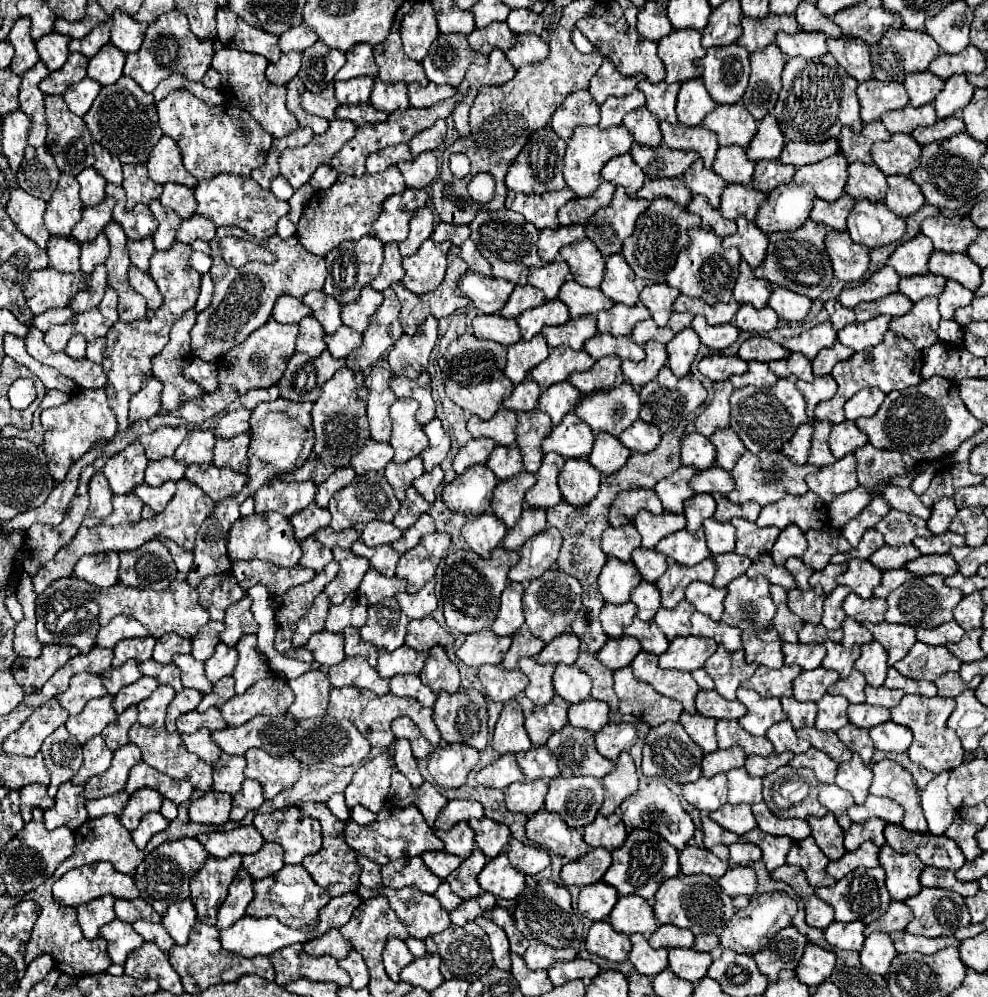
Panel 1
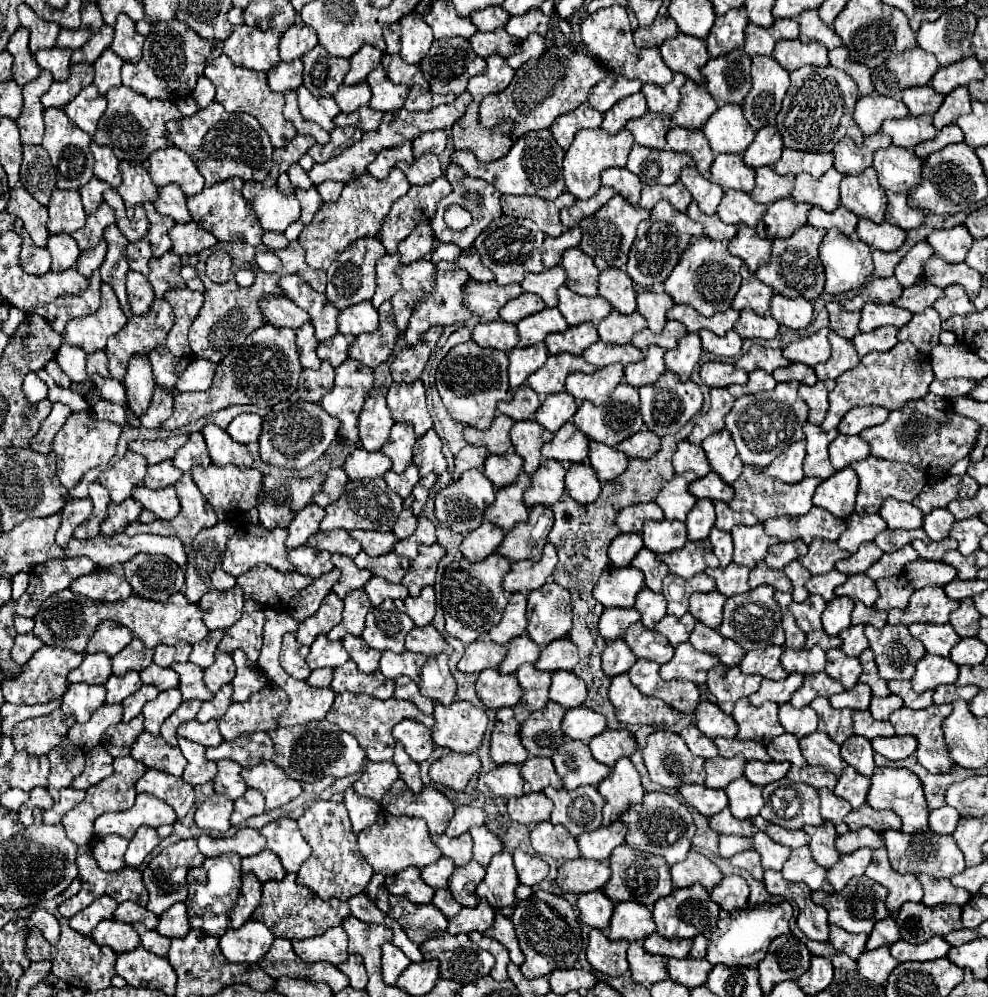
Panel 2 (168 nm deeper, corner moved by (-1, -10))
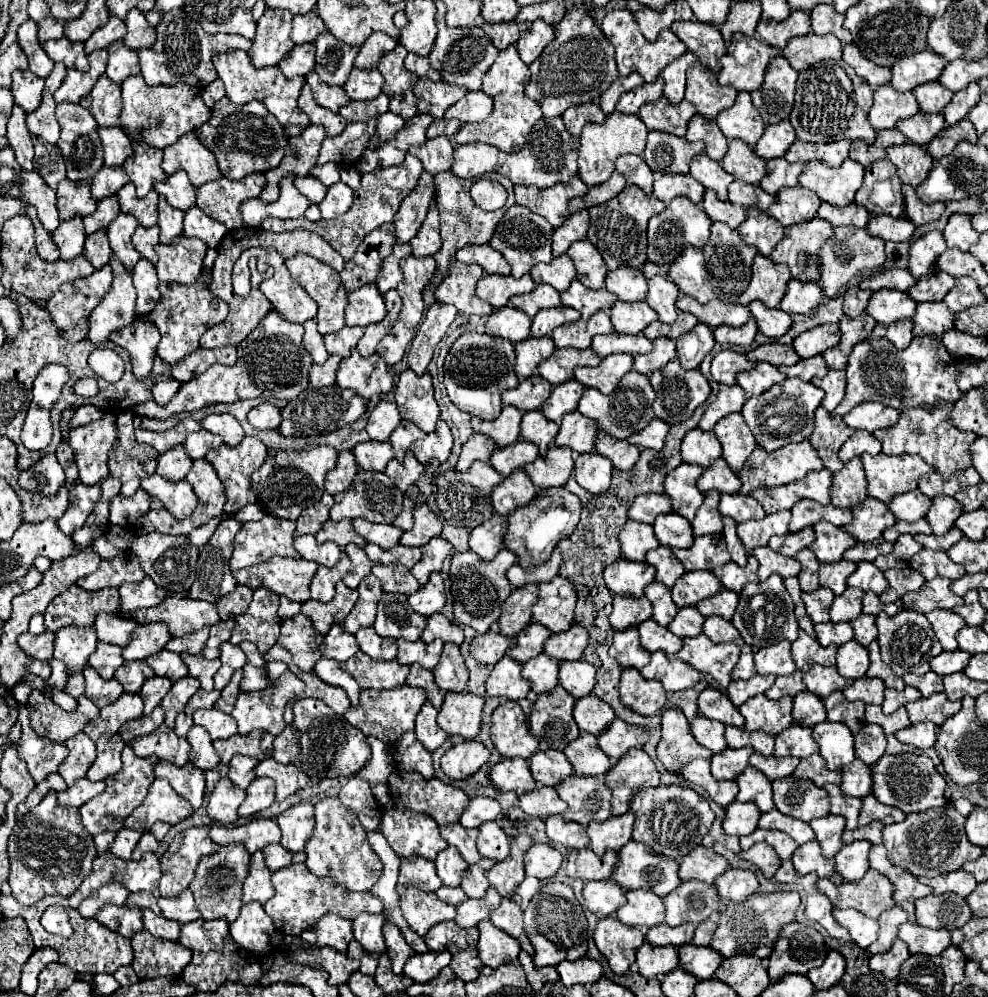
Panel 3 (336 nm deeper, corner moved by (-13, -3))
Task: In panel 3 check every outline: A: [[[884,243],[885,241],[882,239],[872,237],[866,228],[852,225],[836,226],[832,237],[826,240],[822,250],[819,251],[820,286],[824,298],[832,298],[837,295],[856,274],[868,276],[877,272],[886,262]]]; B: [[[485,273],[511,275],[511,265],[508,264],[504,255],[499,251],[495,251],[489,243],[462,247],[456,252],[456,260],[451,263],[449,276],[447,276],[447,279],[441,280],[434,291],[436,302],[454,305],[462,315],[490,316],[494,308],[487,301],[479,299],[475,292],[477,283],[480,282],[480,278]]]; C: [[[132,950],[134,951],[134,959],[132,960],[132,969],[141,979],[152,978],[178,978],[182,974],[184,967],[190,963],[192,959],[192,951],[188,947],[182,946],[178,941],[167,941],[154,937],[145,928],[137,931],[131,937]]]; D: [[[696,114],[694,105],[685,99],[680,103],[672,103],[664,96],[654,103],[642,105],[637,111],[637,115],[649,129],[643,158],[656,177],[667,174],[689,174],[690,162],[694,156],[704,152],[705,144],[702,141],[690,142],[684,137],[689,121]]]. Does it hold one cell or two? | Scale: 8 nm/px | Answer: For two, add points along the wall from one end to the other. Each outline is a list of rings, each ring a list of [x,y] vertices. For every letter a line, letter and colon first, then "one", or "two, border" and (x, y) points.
A: one
B: two, border (456, 260), (466, 263), (474, 262), (479, 264), (486, 272)
C: one
D: two, border (649, 131), (665, 131), (683, 137)

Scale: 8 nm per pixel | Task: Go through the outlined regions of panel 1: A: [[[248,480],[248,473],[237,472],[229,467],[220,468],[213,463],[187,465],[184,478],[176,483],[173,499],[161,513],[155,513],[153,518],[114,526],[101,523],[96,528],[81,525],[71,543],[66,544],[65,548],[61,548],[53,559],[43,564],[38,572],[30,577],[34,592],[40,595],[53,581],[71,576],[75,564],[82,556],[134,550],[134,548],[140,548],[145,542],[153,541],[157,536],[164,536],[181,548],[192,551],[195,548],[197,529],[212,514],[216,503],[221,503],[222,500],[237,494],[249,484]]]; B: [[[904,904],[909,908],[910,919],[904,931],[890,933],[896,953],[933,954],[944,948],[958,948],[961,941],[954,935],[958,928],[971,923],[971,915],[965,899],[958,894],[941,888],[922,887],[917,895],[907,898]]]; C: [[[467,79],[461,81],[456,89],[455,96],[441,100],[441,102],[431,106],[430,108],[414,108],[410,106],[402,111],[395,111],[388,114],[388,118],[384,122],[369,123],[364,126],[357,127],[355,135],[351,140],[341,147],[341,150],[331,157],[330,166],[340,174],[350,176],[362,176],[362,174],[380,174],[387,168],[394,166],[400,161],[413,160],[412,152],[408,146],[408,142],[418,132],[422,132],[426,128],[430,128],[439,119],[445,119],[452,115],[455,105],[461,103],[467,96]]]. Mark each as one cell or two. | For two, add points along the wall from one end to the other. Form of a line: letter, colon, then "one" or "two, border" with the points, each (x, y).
A: two, border (184, 478), (186, 477), (198, 485), (216, 502)
B: two, border (903, 931), (926, 937), (953, 935)
C: two, border (407, 143), (399, 142), (374, 151), (365, 161), (366, 172)

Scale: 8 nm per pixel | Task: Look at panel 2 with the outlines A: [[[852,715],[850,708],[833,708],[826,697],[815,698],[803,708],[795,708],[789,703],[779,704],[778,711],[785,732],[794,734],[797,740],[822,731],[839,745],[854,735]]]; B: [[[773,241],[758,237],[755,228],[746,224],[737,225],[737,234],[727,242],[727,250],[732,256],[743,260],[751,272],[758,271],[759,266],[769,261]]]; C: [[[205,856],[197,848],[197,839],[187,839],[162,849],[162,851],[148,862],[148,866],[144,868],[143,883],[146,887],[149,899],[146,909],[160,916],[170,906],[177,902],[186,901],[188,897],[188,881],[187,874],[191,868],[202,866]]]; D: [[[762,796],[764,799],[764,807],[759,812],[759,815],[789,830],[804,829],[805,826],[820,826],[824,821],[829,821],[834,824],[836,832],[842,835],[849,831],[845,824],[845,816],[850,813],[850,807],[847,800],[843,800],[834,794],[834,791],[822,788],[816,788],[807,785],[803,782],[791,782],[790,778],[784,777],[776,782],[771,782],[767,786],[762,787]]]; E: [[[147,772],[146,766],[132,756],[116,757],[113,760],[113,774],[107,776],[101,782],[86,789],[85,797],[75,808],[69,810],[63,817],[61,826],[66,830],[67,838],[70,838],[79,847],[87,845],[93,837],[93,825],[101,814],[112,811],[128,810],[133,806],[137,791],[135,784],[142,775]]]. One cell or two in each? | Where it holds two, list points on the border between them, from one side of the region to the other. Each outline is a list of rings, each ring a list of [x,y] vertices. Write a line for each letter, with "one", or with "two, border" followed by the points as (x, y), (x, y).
A: two, border (809, 704), (818, 718), (817, 730)
B: one
C: one
D: two, border (819, 790), (819, 813), (824, 820)
E: one

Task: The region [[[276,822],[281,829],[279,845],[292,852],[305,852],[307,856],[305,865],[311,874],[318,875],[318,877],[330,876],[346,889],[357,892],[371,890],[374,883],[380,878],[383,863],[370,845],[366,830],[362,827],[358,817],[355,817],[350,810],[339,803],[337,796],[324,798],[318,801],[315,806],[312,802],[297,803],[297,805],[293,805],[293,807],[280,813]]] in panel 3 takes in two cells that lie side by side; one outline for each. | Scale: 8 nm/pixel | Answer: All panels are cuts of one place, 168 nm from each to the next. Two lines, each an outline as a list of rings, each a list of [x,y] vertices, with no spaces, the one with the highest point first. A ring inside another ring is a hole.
[[[331,796],[315,804],[314,832],[306,841],[305,865],[311,874],[330,876],[350,891],[368,891],[380,878],[383,863],[367,839],[367,832],[358,817]]]
[[[300,802],[278,815],[281,829],[279,845],[292,852],[305,852],[306,841],[314,832],[315,806],[312,802]]]

